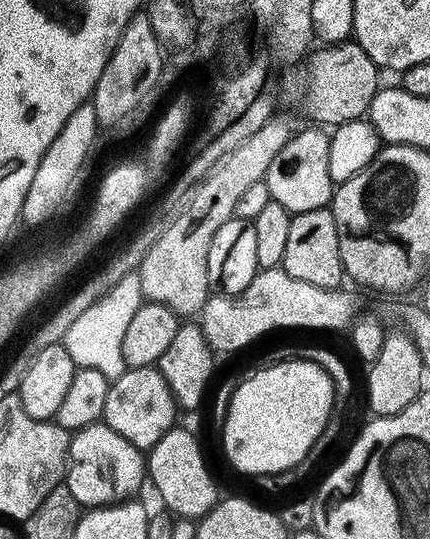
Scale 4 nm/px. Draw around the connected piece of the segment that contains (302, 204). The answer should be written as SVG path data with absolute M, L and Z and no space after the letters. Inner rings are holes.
M312 129L316 130L304 130L301 134L299 131L284 145L282 152L274 156L274 164L268 169L266 181L272 201L282 204L291 215L325 209L332 201L334 183L330 176L329 135L323 129Z

